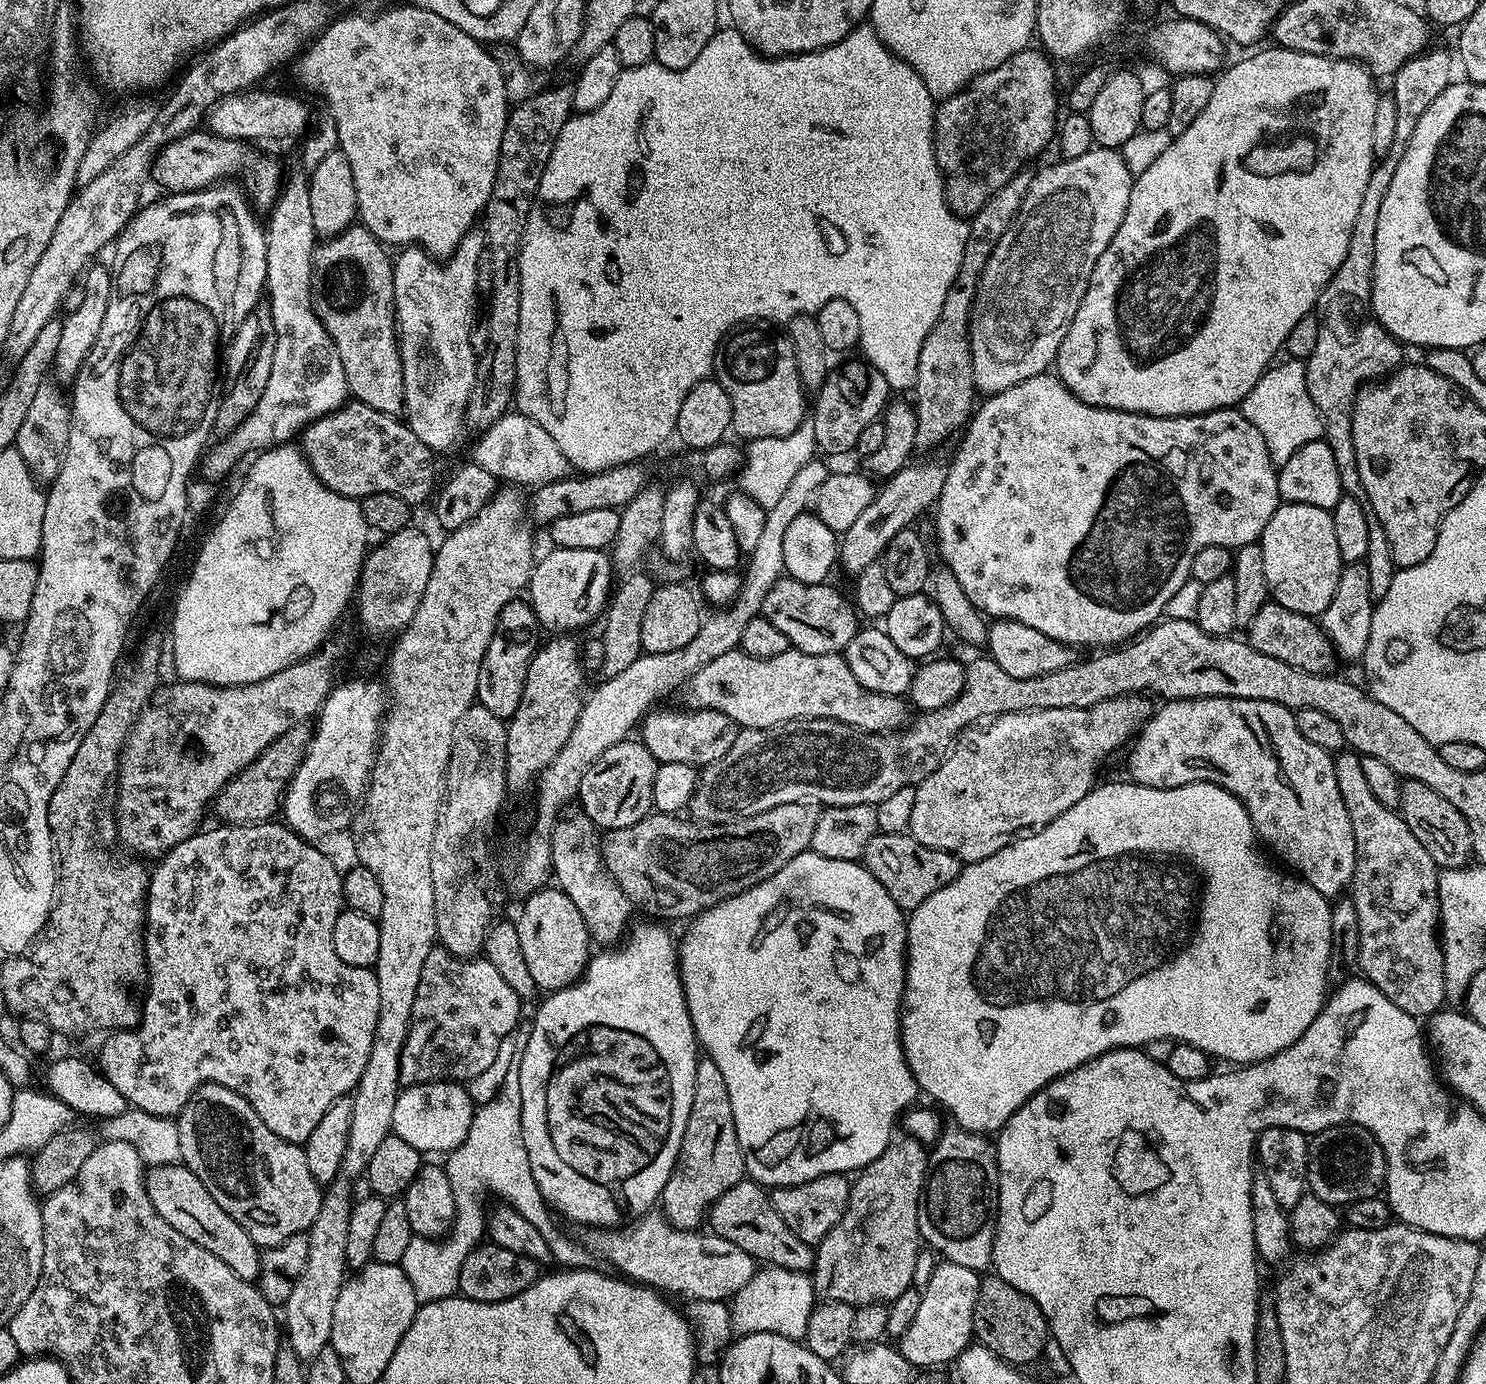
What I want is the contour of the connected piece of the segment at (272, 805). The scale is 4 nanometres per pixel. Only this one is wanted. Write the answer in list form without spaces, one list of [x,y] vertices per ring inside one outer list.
[[[311,723],[295,724],[286,734],[282,734],[273,744],[266,746],[266,750],[252,764],[248,764],[238,775],[232,777],[225,788],[216,795],[214,812],[226,824],[258,824],[268,822],[277,815],[284,799],[284,792],[288,782],[298,770],[302,758],[306,754],[308,744],[312,740],[314,728]]]

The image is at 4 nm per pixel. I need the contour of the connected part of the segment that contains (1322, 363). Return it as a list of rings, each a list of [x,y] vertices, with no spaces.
[[[1431,50],[1409,59],[1392,76],[1390,95],[1397,107],[1395,143],[1387,155],[1373,163],[1370,182],[1366,182],[1366,194],[1362,194],[1362,206],[1358,206],[1358,214],[1354,218],[1354,230],[1350,230],[1346,258],[1342,258],[1342,266],[1334,270],[1334,278],[1326,282],[1316,302],[1314,312],[1320,317],[1318,346],[1314,346],[1314,354],[1308,356],[1304,365],[1306,390],[1324,420],[1322,439],[1330,446],[1330,450],[1334,450],[1338,478],[1344,487],[1343,495],[1358,498],[1358,502],[1365,505],[1368,503],[1366,486],[1362,486],[1362,478],[1358,474],[1358,458],[1354,450],[1352,404],[1363,385],[1379,381],[1395,372],[1406,360],[1405,345],[1394,339],[1376,321],[1376,315],[1372,312],[1374,238],[1378,238],[1378,214],[1382,211],[1382,198],[1386,198],[1386,190],[1390,190],[1390,182],[1398,171],[1398,163],[1402,160],[1410,135],[1430,103],[1452,82],[1449,56],[1442,50]]]

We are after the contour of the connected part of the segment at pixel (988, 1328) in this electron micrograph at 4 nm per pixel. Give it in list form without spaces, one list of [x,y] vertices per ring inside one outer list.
[[[995,1274],[985,1275],[980,1281],[978,1298],[974,1302],[972,1330],[979,1343],[1013,1366],[1034,1363],[1043,1354],[1044,1343],[1050,1340],[1042,1310],[1029,1296],[1022,1294],[1022,1290],[1014,1290],[1010,1282]]]

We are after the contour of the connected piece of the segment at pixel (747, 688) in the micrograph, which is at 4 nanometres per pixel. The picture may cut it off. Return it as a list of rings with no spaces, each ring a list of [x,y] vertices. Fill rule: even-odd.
[[[733,650],[718,654],[714,662],[706,662],[691,676],[692,704],[697,708],[713,708],[726,714],[740,728],[769,728],[791,720],[826,718],[849,724],[863,732],[890,732],[909,719],[910,704],[907,699],[890,694],[866,690],[840,654],[806,654],[789,650],[774,658],[754,658],[750,654]]]

